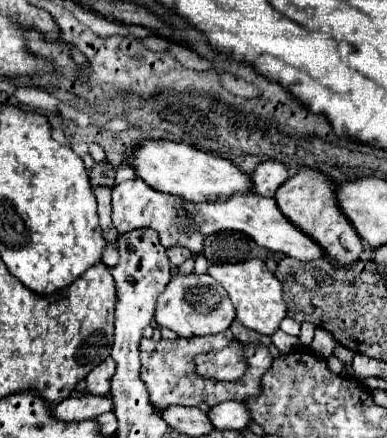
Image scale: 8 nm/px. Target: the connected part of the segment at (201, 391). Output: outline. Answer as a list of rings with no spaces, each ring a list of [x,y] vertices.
[[[229,329],[225,333],[219,333],[213,337],[189,337],[189,339],[177,337],[173,341],[141,339],[141,347],[139,347],[141,349],[141,379],[147,385],[149,401],[153,403],[153,407],[163,411],[165,407],[171,407],[171,405],[185,405],[185,407],[191,405],[193,407],[193,405],[199,405],[201,401],[205,401],[205,403],[209,401],[209,407],[213,407],[221,401],[229,401],[229,399],[245,401],[249,397],[261,395],[261,375],[273,363],[273,357],[269,355],[269,349],[263,343],[243,343],[247,373],[241,379],[237,379],[233,383],[211,383],[211,381],[197,377],[195,367],[193,367],[193,357],[199,353],[205,353],[205,351],[223,349],[223,347],[231,345],[233,339],[235,337]]]

